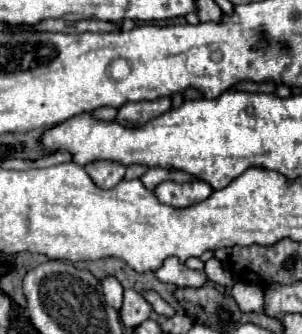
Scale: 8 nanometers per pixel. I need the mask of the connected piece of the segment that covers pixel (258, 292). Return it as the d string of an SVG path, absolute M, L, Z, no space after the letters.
M236 281L230 295L234 297L242 311L264 313L264 291L260 285L250 281Z

